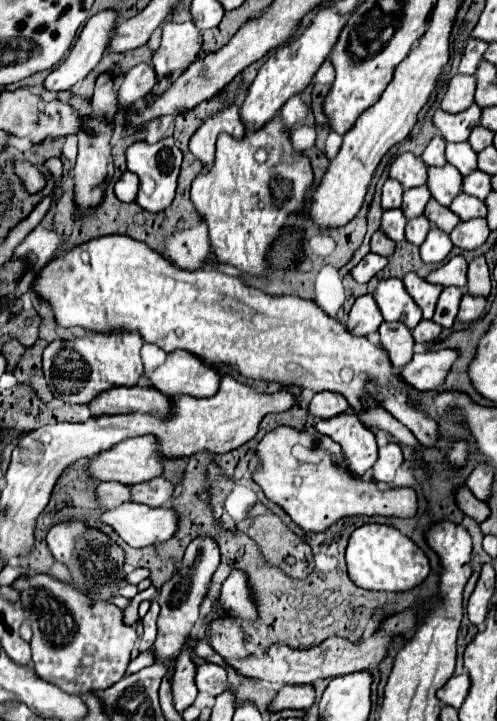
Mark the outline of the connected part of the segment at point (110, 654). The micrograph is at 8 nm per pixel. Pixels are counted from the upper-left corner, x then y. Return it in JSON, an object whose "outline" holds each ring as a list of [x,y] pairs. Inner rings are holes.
{"outline":[[[46,574],[18,578],[12,586],[20,590],[20,602],[32,622],[32,662],[40,678],[66,694],[86,694],[106,690],[124,676],[138,634],[132,626],[122,624],[120,608],[84,596]]]}

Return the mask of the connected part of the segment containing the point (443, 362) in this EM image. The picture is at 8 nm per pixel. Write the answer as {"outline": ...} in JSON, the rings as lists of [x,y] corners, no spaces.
{"outline":[[[430,350],[424,354],[416,354],[400,370],[398,376],[404,384],[408,384],[414,390],[420,390],[420,392],[436,390],[444,382],[456,356],[458,356],[456,350],[436,350],[436,352]]]}

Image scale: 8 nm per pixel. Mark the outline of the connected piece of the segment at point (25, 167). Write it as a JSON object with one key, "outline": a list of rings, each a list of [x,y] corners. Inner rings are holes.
{"outline":[[[14,160],[12,166],[14,166],[14,172],[16,172],[16,176],[22,180],[24,190],[26,190],[28,194],[36,194],[36,192],[44,190],[46,178],[44,178],[44,174],[40,172],[38,166],[30,164],[28,160]]]}

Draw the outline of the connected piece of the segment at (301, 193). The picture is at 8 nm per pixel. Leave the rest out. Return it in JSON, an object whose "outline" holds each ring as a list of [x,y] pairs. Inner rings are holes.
{"outline":[[[274,116],[270,122],[266,122],[260,130],[246,134],[242,140],[232,138],[230,134],[220,134],[218,142],[216,142],[216,160],[212,164],[212,168],[200,176],[196,176],[196,180],[192,182],[192,202],[196,206],[196,210],[204,216],[208,230],[210,230],[210,246],[212,252],[216,254],[218,262],[224,264],[232,264],[242,272],[248,274],[266,274],[268,266],[266,266],[266,254],[268,248],[272,244],[272,240],[276,238],[276,232],[282,230],[282,226],[286,224],[288,216],[292,212],[302,212],[306,206],[306,194],[312,186],[312,168],[310,168],[310,160],[306,154],[296,152],[292,148],[290,142],[290,132],[284,128],[284,122],[280,116]],[[258,148],[264,148],[268,152],[268,160],[264,164],[258,164],[254,160],[254,152]],[[258,202],[264,204],[264,208],[260,210]]]}

